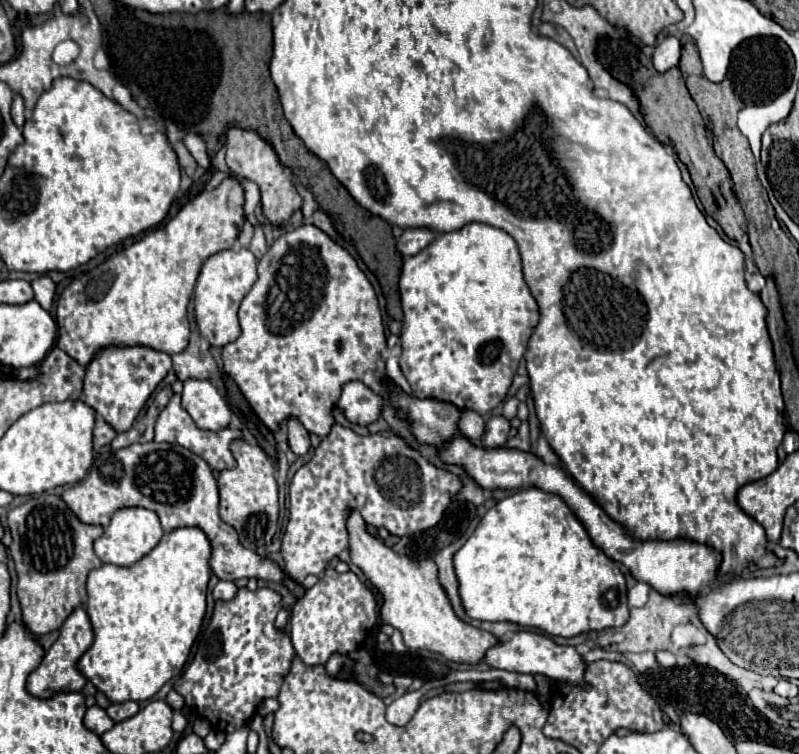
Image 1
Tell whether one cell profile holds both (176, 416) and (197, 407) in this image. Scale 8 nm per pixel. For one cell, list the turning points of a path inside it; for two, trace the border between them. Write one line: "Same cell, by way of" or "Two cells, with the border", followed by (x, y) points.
Two cells, with the border (181, 394), (181, 402), (184, 409), (190, 414), (190, 417), (200, 429), (219, 431), (228, 426)

